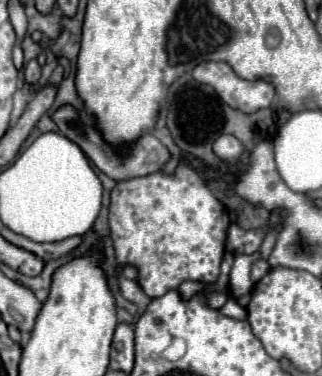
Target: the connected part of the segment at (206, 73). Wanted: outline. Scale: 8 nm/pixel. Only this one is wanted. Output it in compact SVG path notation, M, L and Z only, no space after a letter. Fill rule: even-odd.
M204 61L194 67L192 77L198 83L206 83L216 89L222 101L226 101L232 109L242 113L254 113L258 109L270 107L276 93L268 81L246 81L240 79L230 65Z

